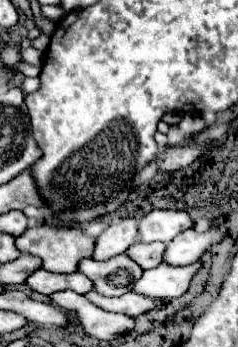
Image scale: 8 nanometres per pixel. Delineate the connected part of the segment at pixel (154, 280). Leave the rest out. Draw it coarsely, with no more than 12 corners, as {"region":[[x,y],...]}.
{"region":[[200,262],[144,270],[134,290],[178,298],[188,290]]}

